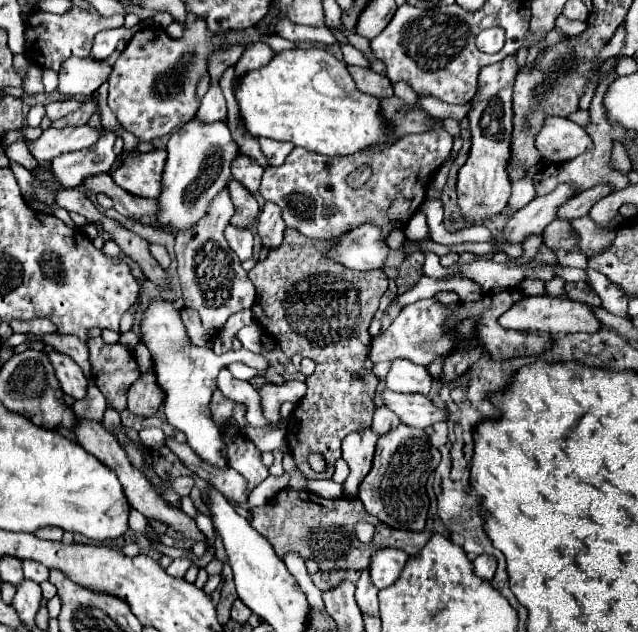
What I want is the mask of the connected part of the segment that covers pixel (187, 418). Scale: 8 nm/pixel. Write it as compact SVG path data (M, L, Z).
M161 299L151 301L145 311L145 317L141 321L141 341L151 351L157 381L165 391L167 421L187 435L187 443L205 463L213 467L227 467L227 453L221 439L221 431L209 413L209 401L213 391L217 389L215 377L223 365L233 362L243 362L263 372L269 367L266 359L261 354L254 354L243 347L236 351L229 350L219 357L211 349L195 347L185 333L179 311L169 301L161 301Z

